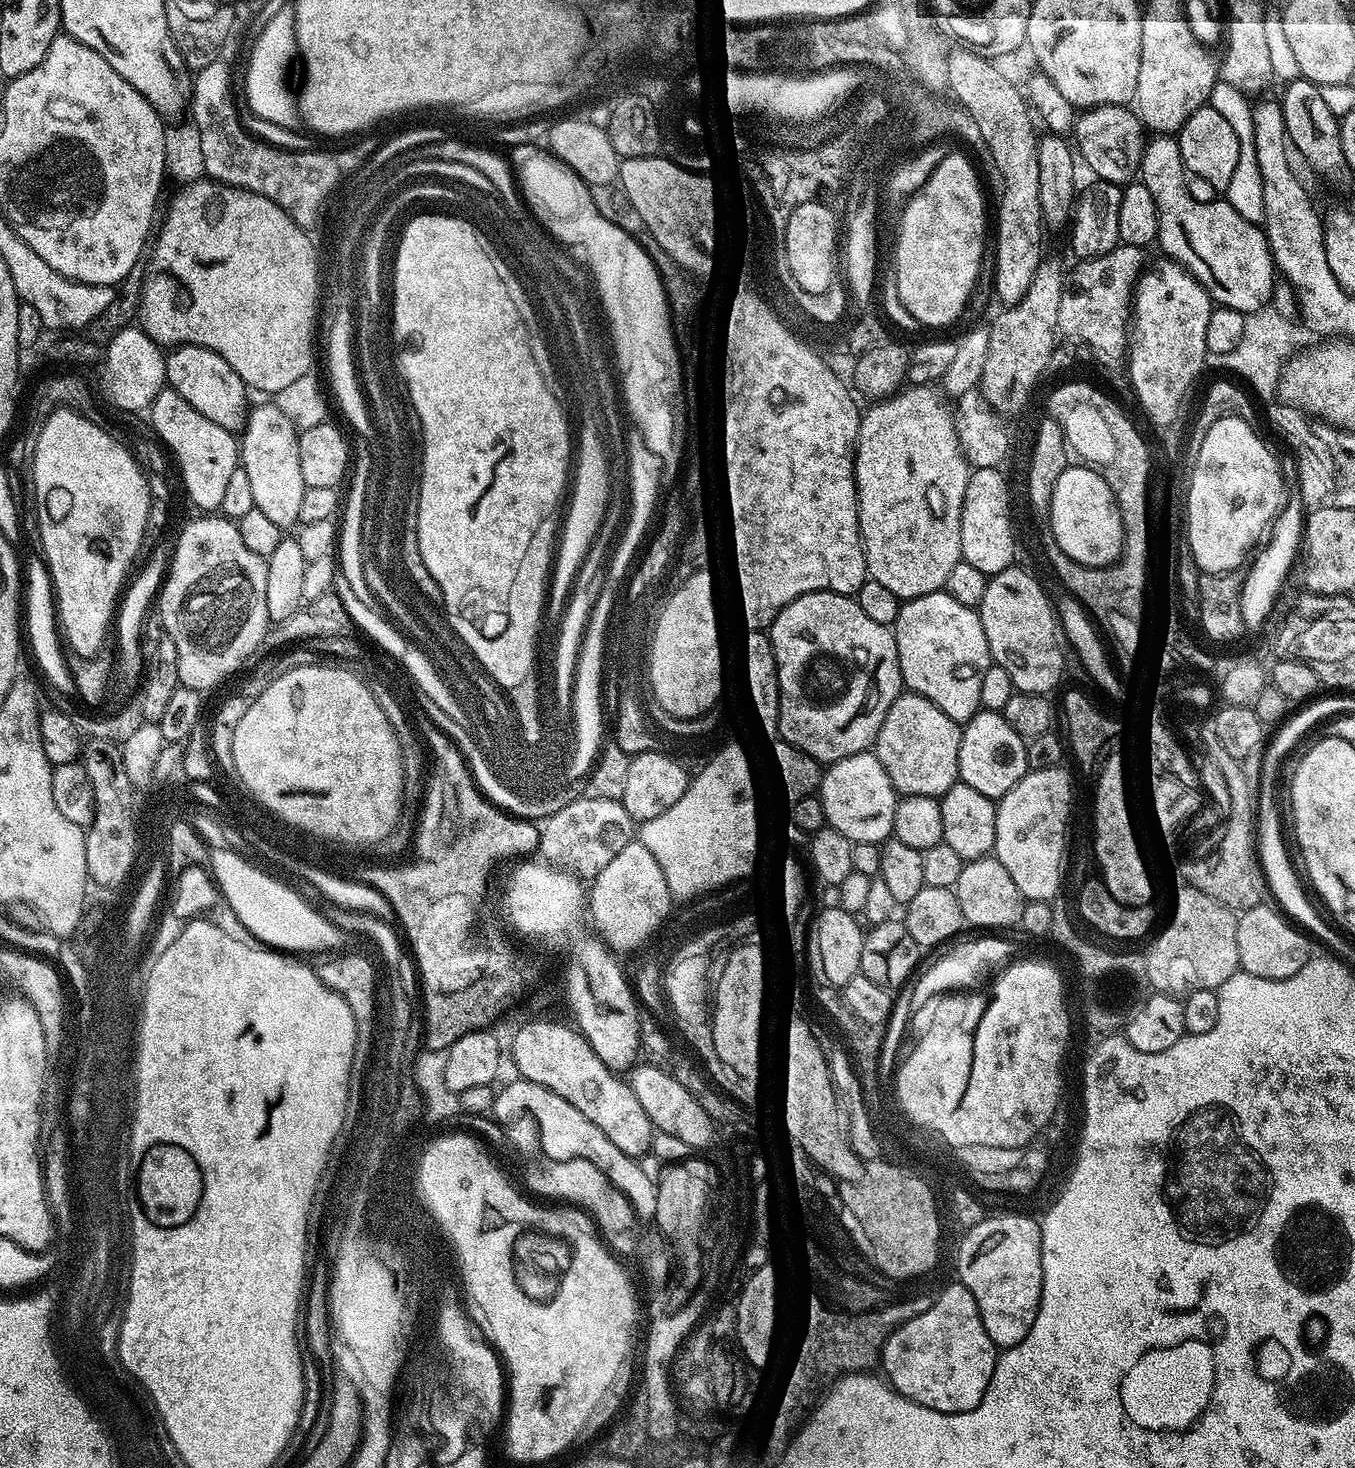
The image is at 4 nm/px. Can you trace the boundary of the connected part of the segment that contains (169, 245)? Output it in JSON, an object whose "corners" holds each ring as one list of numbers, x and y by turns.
{"corners":[[201,178,191,184,185,184,179,189,181,192,177,194,176,198,172,202,172,206,168,210,168,214,165,216,164,226,159,227,158,233,155,235,154,244,156,240,156,246,151,247,150,256,152,252,152,261,147,261,146,275,144,277,144,292,141,295,140,311,138,315,139,323,142,325,144,332,148,337,161,346,179,346,181,344,193,344,199,348,205,348,210,350,214,354,218,354,222,357,226,363,230,366,230,370,234,370,234,374,238,374,238,378,242,378,242,382,249,389,255,390,257,388,260,392,271,392,271,394,277,394,286,386,290,386,292,382,302,378,303,375,311,373,314,366,312,366,312,339,316,336,316,306,321,303,320,289,322,287,322,272,312,272,312,249,315,247,313,238,308,237,309,233,305,229,299,228,293,220,287,216,282,209,279,208,274,202,270,202,268,198,262,198,258,194,253,192,247,192,245,188,231,188,228,184,218,184,211,178]]}

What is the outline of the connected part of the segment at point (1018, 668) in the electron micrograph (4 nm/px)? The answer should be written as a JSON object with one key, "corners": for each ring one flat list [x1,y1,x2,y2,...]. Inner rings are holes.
{"corners":[[1007,568,999,574,989,579,986,586,986,594,982,594,982,602,978,606,980,613,980,621,982,622,982,630,986,630,986,646,990,646,990,654,992,662,998,666,1002,666,1002,670,1006,670,1006,674,1010,674,1010,682,1013,689,1018,692,1029,692,1030,694,1038,694,1039,696,1050,694,1057,686,1060,679,1064,676,1064,650,1065,645,1062,643,1061,625,1058,623,1057,609,1054,607,1053,601,1048,601,1048,596,1044,593,1042,587,1038,586,1039,581,1032,576,1031,573,1021,568]]}

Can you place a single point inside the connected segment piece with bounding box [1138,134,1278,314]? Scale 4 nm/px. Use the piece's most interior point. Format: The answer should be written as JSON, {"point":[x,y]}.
{"point":[1232,259]}

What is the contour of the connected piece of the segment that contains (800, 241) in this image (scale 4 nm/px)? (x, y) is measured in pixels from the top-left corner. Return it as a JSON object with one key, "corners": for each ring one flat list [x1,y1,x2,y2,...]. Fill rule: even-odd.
{"corners":[[814,199,793,207,788,213,788,220,783,255,788,258,788,268,796,279,795,287,810,294,821,294,834,284,836,274,838,276,838,245,832,240,837,231,837,213]]}

